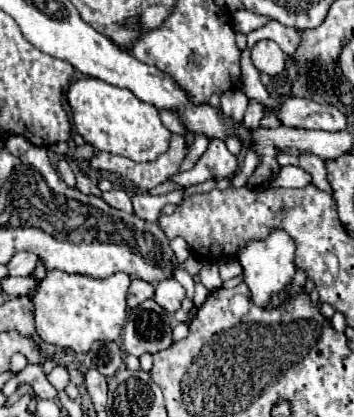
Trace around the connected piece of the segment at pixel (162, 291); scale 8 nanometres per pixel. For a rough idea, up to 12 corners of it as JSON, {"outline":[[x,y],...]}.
{"outline":[[170,280],[156,284],[154,300],[176,312],[186,298],[184,286]]}

